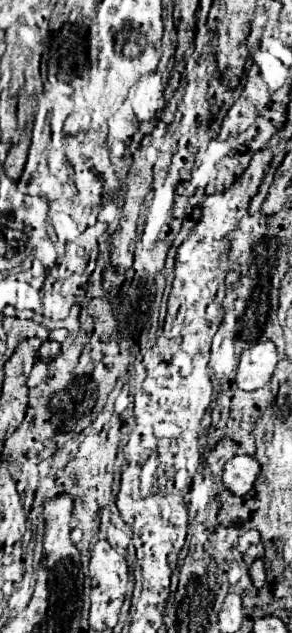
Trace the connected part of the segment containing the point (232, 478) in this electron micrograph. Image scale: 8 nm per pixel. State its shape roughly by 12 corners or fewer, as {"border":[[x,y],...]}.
{"border":[[233,456],[223,468],[223,484],[245,496],[259,476],[259,462]]}

